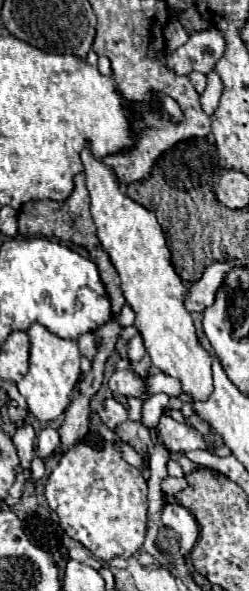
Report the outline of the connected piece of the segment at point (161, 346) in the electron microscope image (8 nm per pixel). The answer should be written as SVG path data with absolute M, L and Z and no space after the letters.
M89 144L83 146L81 160L85 166L87 190L91 194L91 216L97 226L97 236L121 276L121 290L137 316L135 326L143 336L153 364L161 372L177 378L183 384L185 394L193 396L195 400L205 400L205 396L209 396L213 390L213 358L211 352L197 342L191 314L183 306L187 286L181 282L171 264L171 252L165 244L165 236L155 214L121 192L113 168L95 158Z

